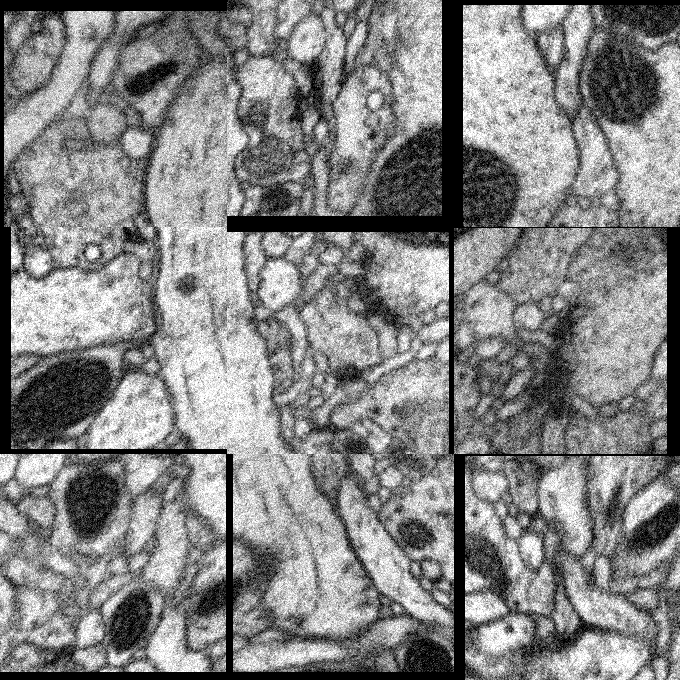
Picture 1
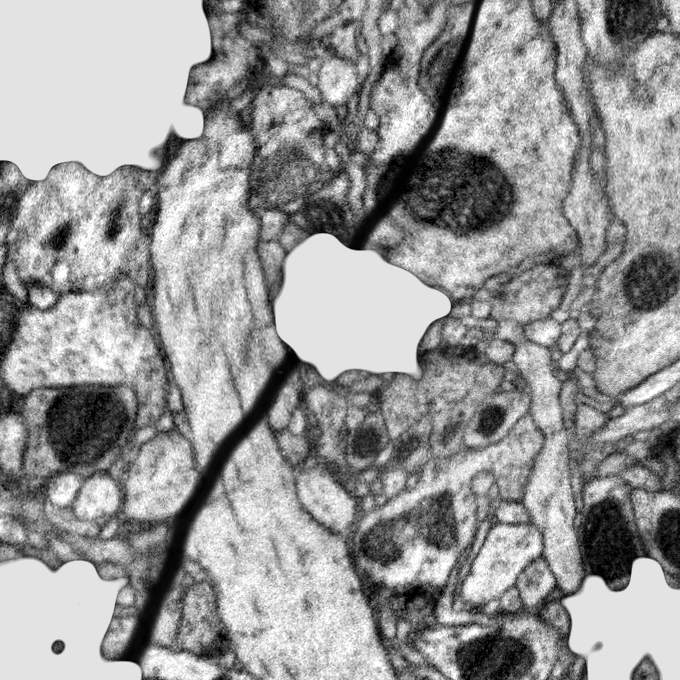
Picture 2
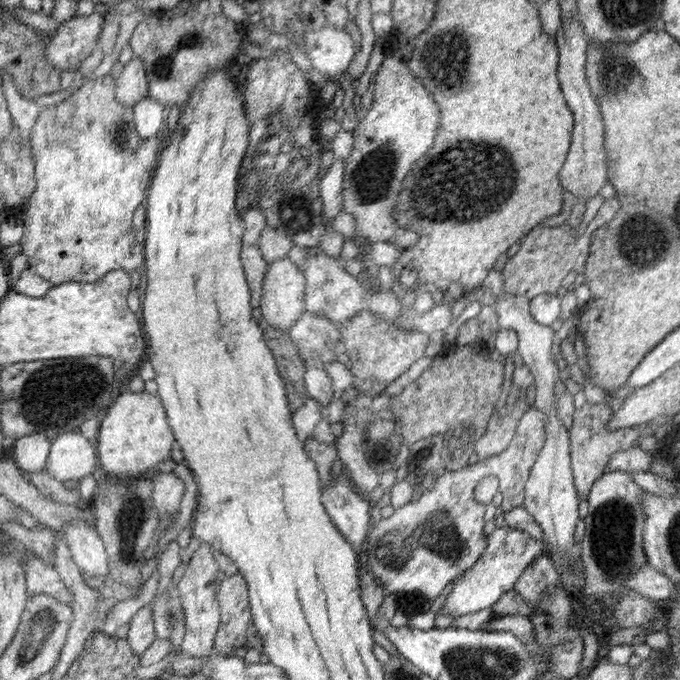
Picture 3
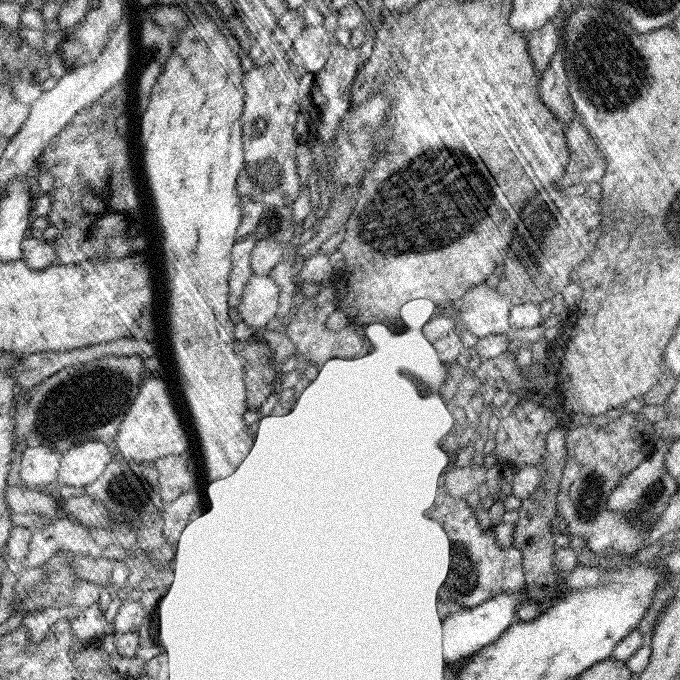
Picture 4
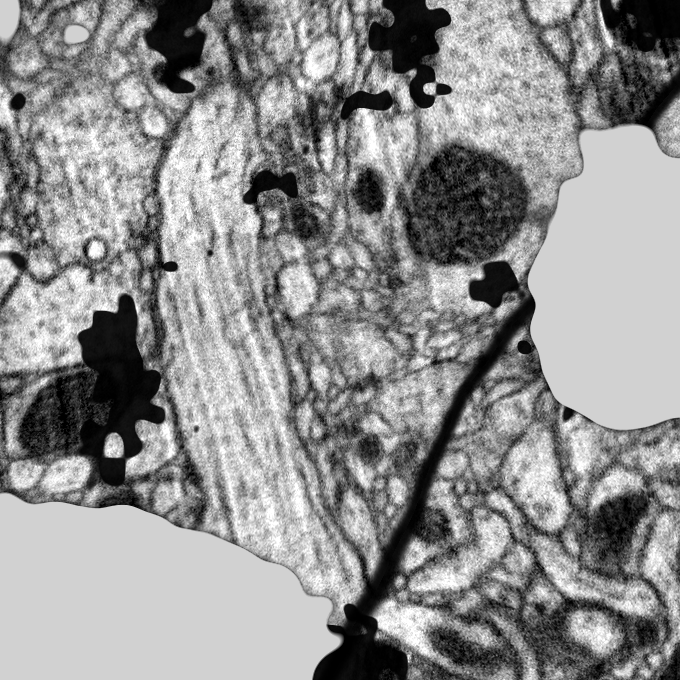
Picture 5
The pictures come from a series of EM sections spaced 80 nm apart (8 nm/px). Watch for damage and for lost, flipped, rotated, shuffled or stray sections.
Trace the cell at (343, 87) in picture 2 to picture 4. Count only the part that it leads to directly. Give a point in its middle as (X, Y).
(313, 47)

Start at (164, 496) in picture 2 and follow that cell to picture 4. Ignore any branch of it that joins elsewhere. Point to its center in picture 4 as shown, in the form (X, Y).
(161, 424)

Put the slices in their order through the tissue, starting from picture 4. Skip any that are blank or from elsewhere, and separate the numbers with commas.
4, 1, 5, 3, 2

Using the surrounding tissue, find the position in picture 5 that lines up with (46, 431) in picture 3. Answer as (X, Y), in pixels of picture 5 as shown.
(44, 456)

